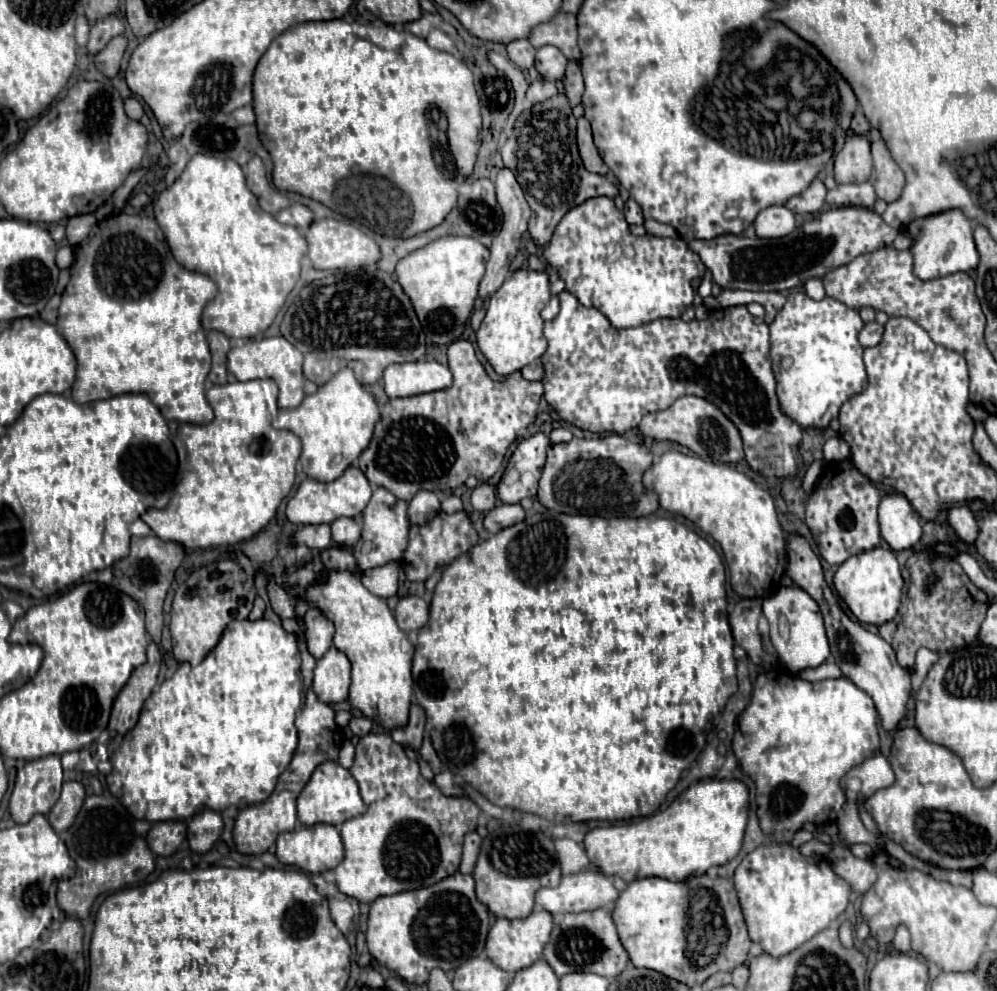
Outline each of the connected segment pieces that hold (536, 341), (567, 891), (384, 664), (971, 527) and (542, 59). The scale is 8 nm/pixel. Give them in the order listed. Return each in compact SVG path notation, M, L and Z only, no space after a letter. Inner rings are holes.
M516 270L500 290L490 296L486 316L476 332L478 348L492 364L496 374L508 376L516 370L522 370L526 364L536 362L548 348L548 342L542 334L540 312L550 302L550 284L546 272L536 270Z
M580 870L570 876L562 876L560 884L554 888L540 888L536 892L536 904L548 910L550 914L568 914L568 912L584 912L584 910L604 910L613 911L615 902L618 900L620 892L614 888L612 878L598 872L598 870Z
M324 570L322 578L314 580L298 598L318 608L336 626L334 646L352 662L352 686L348 696L352 708L360 710L366 718L374 718L374 722L384 728L406 724L412 696L410 668L414 646L398 628L388 604L370 594L362 582L346 570Z
M968 506L952 508L948 512L948 524L954 528L958 538L962 538L964 542L968 542L968 544L976 542L980 526L978 526L978 518L972 514L972 510Z
M542 46L536 50L536 60L534 60L534 66L538 70L538 74L544 78L544 80L550 80L550 82L556 82L564 76L564 68L566 68L566 58L564 54L554 48L554 46Z

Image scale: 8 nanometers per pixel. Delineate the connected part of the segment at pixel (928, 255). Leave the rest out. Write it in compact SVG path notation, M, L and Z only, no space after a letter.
M944 210L924 216L918 224L910 224L908 236L912 238L910 252L914 256L914 274L920 280L934 280L954 272L968 272L978 266L978 252L972 238L972 222L962 210Z

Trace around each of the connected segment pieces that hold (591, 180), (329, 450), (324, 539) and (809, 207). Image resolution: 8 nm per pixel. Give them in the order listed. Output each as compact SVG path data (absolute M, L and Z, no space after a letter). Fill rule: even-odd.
M558 86L558 90L560 94L554 96L554 100L536 104L530 114L518 122L518 134L514 130L502 148L504 166L514 170L532 210L528 232L534 244L542 248L548 246L554 228L574 206L594 196L614 198L620 194L610 176L592 174L582 166L576 148L576 118L572 116L572 108L566 104L566 96L562 96L562 86Z
M346 366L338 374L334 374L322 388L318 388L316 394L306 396L298 408L280 410L274 420L274 426L286 428L296 436L300 436L302 440L300 462L310 478L320 482L332 482L348 466L342 464L330 466L330 462L334 462L336 456L342 456L348 462L358 460L358 456L368 448L378 420L380 420L380 406L376 404L372 392L368 392L354 378L352 368Z
M316 524L316 526L302 526L296 536L296 544L306 544L310 548L328 548L332 542L330 524Z
M816 178L802 194L790 198L784 206L790 208L790 210L796 212L796 214L812 214L812 212L822 210L822 206L824 206L824 196L826 196L826 188L824 188L822 180Z

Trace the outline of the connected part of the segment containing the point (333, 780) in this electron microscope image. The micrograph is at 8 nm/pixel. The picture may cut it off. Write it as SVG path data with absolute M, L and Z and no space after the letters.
M322 762L314 770L310 782L306 784L306 788L298 796L296 806L298 806L298 820L306 826L314 826L314 824L340 826L346 820L366 812L366 806L364 806L362 796L360 796L358 782L352 778L350 770L342 768L338 762Z

